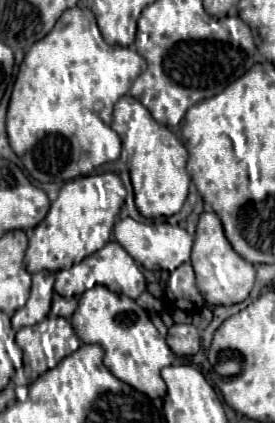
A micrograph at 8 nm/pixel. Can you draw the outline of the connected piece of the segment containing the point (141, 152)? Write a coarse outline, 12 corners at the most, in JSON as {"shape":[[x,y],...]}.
{"shape":[[133,96],[111,128],[127,150],[137,210],[181,210],[187,150]]}

